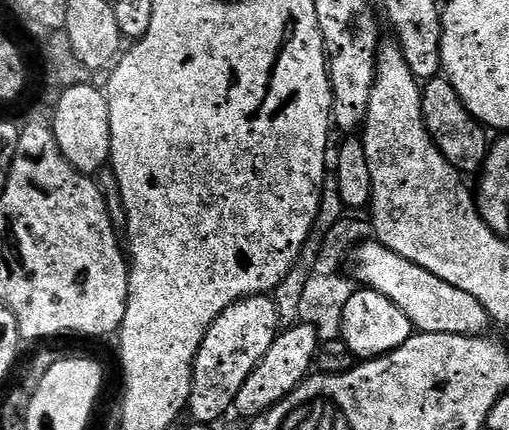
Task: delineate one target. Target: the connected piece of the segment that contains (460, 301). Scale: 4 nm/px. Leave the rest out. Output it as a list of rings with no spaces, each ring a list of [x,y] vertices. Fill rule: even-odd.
[[[363,242],[351,247],[348,253],[348,272],[362,288],[384,294],[384,298],[400,306],[400,310],[408,314],[418,332],[480,336],[487,331],[486,327],[491,327],[490,315],[484,306],[480,306],[480,302],[476,302],[476,298],[472,298],[472,294],[456,290],[456,286],[436,278],[436,274],[408,262],[400,254],[377,242]]]

